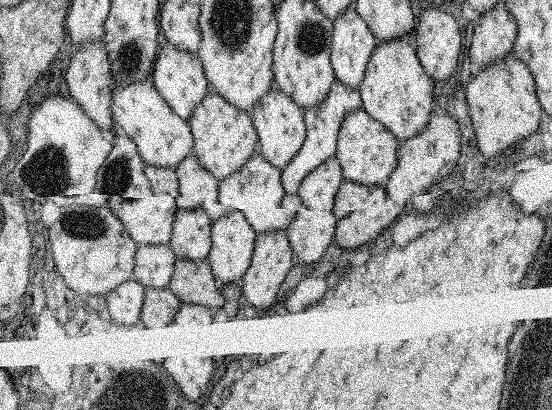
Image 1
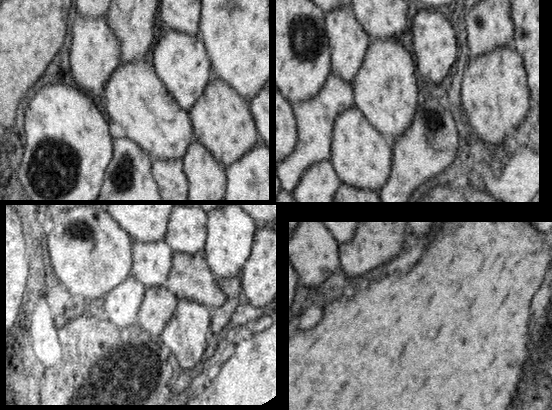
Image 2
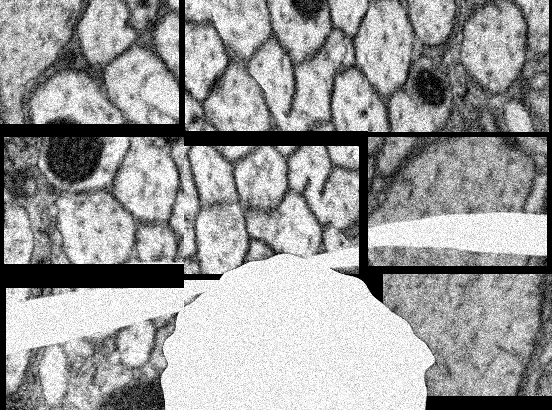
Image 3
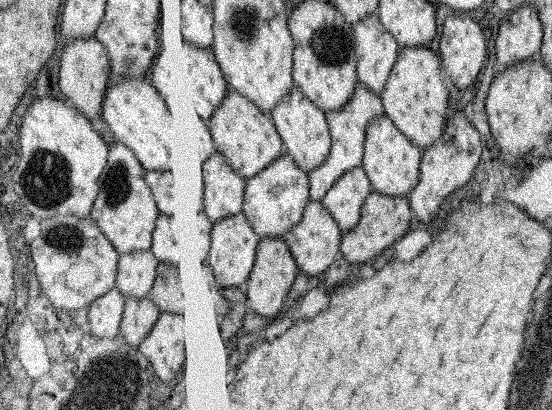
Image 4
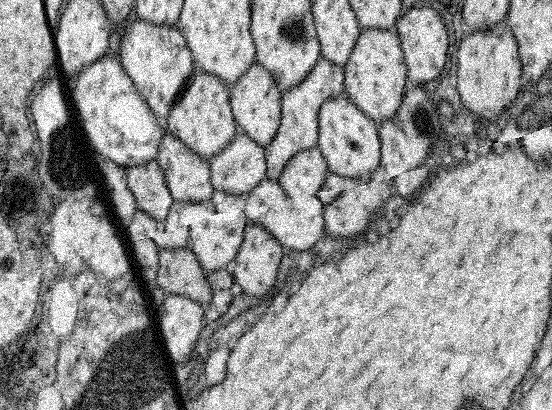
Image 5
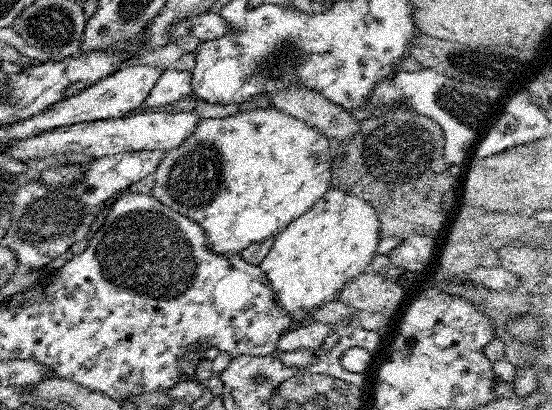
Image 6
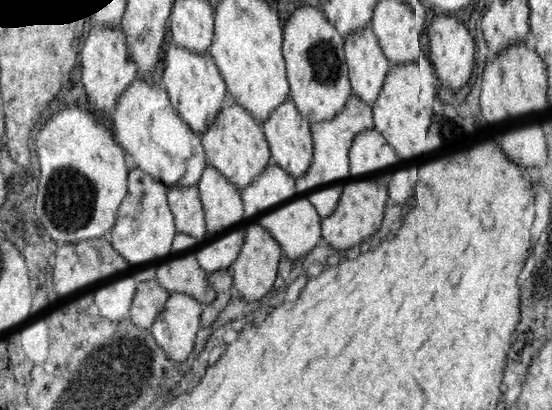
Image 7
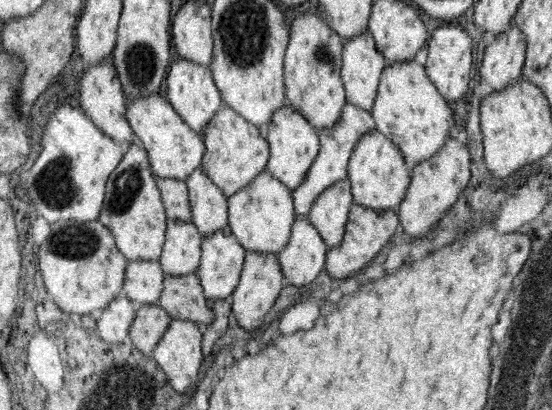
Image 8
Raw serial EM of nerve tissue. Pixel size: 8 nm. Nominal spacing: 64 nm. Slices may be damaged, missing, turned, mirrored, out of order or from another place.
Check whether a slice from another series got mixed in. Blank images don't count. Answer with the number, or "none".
6

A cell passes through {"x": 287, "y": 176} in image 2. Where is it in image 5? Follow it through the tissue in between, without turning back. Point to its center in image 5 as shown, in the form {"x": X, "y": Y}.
{"x": 299, "y": 131}

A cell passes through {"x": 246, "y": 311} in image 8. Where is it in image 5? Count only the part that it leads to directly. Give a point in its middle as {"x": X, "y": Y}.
{"x": 255, "y": 267}

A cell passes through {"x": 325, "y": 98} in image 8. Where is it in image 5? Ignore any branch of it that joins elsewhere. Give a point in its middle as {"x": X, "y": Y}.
{"x": 288, "y": 43}

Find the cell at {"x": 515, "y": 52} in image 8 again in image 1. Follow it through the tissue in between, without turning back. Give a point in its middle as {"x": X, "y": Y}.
{"x": 495, "y": 36}

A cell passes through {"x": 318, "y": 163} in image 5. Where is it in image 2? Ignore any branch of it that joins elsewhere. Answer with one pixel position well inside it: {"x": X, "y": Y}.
{"x": 314, "y": 193}

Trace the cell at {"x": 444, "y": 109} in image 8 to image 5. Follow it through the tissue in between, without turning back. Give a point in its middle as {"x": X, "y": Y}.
{"x": 377, "y": 73}

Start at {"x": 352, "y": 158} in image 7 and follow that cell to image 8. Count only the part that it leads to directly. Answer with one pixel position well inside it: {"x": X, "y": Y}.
{"x": 377, "y": 171}

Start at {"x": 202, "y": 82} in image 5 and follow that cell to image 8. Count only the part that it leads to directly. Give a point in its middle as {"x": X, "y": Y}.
{"x": 236, "y": 154}

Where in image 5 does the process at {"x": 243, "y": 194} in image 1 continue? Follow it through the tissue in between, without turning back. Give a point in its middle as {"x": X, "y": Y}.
{"x": 240, "y": 168}

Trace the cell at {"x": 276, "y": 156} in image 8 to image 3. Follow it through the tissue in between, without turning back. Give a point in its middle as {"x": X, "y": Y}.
{"x": 272, "y": 73}

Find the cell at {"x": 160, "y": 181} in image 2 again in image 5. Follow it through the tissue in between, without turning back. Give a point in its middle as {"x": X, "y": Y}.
{"x": 147, "y": 182}

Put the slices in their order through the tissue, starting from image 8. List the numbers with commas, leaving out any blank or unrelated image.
8, 1, 4, 2, 7, 3, 5

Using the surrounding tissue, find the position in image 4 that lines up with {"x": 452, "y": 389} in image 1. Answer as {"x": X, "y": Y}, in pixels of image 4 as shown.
{"x": 460, "y": 374}

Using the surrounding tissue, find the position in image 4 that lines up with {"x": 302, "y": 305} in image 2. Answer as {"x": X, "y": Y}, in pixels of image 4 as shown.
{"x": 302, "y": 286}

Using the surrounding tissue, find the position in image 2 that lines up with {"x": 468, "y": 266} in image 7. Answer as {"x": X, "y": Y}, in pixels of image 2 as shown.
{"x": 486, "y": 302}

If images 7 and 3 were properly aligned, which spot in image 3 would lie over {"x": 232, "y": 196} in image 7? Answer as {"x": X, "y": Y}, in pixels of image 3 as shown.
{"x": 223, "y": 178}

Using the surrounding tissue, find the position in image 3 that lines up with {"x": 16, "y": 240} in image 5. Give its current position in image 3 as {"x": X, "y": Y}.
{"x": 27, "y": 220}

